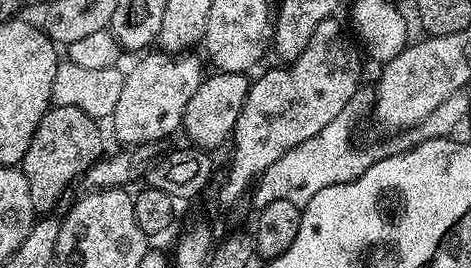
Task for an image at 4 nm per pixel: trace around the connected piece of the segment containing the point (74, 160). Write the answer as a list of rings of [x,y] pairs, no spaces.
[[[53,105],[45,112],[19,164],[19,170],[27,177],[27,189],[31,189],[34,212],[52,212],[49,210],[60,201],[61,194],[102,158],[101,131],[97,127],[98,120],[83,113],[83,109]]]

